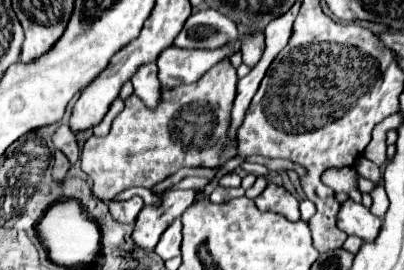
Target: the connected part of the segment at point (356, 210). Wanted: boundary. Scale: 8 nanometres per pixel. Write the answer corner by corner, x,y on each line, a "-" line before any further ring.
346,199
338,211
338,227
348,235
358,235
364,241
374,241
382,227
382,219
374,217
362,203

